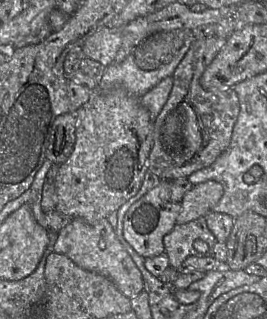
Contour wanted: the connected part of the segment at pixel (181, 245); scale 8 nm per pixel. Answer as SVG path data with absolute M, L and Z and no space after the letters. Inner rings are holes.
M199 217L186 224L176 224L174 228L164 236L164 253L167 255L170 267L182 270L183 263L189 256L210 254L212 256L216 238L209 230L205 217ZM196 240L202 240L208 245L208 250L198 252L194 248Z

